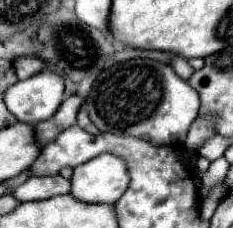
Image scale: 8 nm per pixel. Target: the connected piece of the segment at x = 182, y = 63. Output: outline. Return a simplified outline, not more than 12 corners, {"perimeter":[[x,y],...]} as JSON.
{"perimeter":[[177,57],[171,67],[181,79],[189,79],[195,69],[187,59]]}

